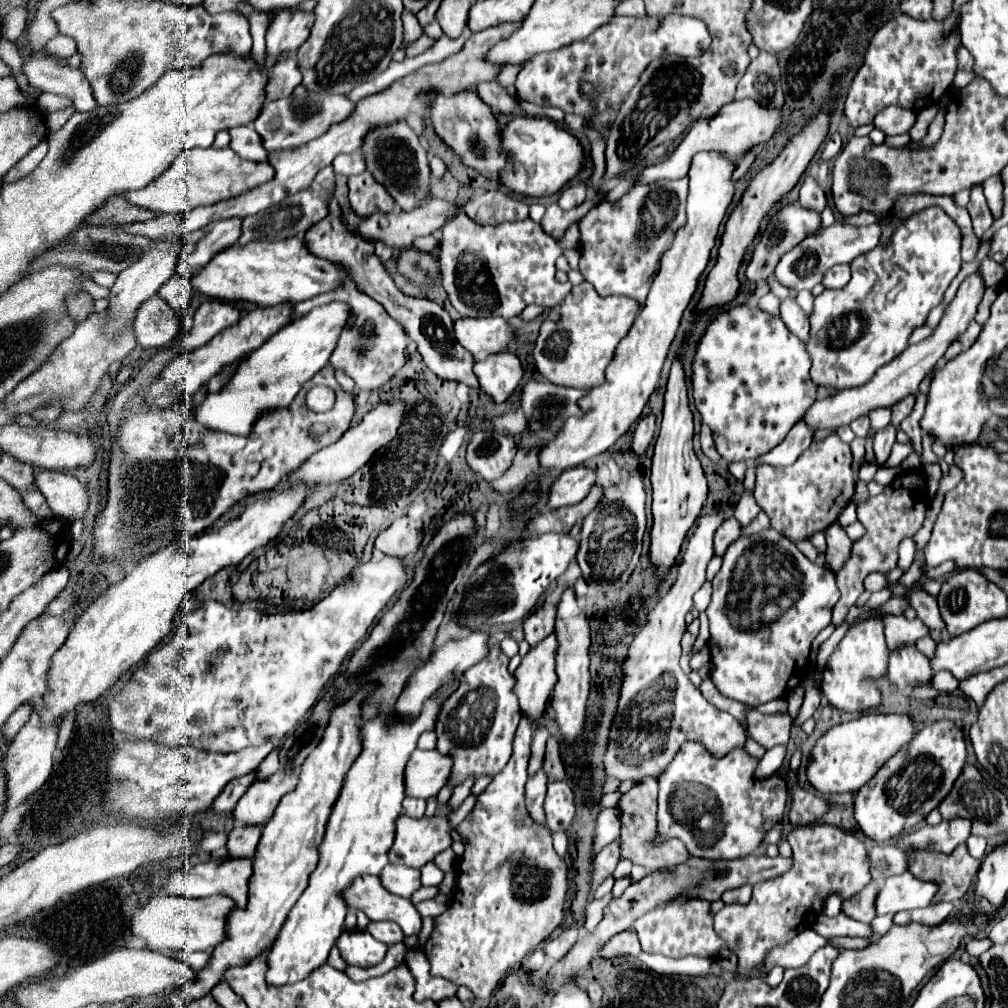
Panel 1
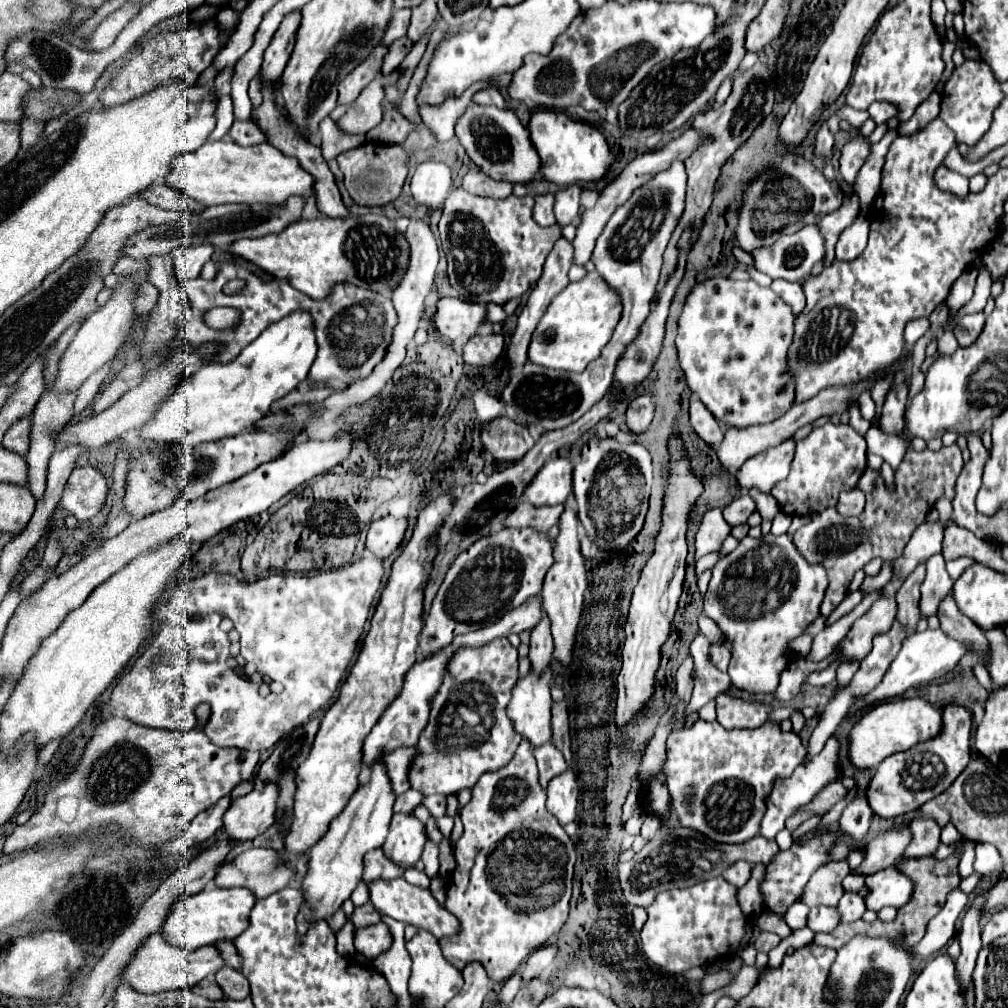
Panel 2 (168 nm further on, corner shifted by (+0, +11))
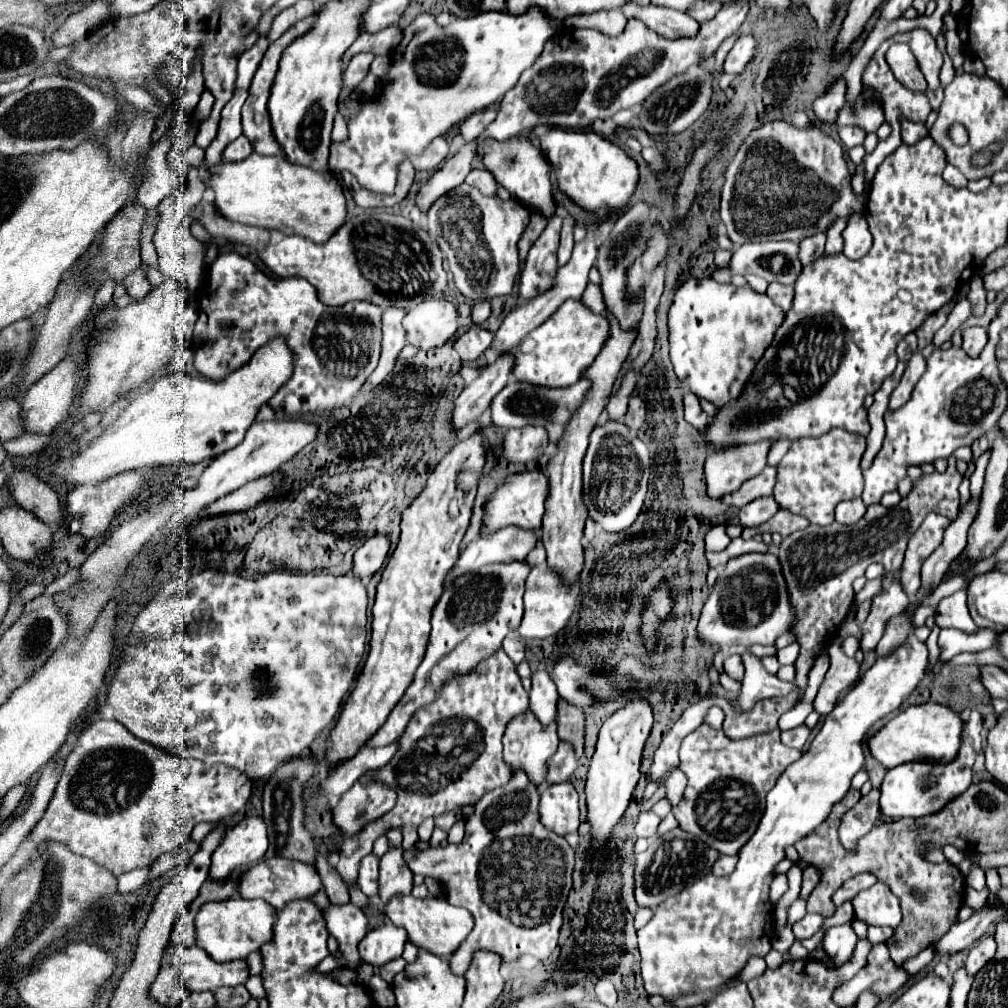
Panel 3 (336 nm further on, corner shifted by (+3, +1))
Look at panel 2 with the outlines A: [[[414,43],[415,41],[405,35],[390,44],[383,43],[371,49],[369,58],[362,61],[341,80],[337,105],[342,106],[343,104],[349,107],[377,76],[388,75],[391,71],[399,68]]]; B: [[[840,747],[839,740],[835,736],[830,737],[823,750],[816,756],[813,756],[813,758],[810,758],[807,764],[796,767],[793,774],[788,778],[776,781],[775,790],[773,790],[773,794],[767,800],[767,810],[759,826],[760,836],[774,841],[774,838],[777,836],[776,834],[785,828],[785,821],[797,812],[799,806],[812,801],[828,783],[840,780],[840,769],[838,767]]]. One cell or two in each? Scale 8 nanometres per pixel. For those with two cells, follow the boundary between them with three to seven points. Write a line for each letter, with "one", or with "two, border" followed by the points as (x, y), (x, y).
A: two, border (388, 44), (381, 65), (382, 73)
B: one

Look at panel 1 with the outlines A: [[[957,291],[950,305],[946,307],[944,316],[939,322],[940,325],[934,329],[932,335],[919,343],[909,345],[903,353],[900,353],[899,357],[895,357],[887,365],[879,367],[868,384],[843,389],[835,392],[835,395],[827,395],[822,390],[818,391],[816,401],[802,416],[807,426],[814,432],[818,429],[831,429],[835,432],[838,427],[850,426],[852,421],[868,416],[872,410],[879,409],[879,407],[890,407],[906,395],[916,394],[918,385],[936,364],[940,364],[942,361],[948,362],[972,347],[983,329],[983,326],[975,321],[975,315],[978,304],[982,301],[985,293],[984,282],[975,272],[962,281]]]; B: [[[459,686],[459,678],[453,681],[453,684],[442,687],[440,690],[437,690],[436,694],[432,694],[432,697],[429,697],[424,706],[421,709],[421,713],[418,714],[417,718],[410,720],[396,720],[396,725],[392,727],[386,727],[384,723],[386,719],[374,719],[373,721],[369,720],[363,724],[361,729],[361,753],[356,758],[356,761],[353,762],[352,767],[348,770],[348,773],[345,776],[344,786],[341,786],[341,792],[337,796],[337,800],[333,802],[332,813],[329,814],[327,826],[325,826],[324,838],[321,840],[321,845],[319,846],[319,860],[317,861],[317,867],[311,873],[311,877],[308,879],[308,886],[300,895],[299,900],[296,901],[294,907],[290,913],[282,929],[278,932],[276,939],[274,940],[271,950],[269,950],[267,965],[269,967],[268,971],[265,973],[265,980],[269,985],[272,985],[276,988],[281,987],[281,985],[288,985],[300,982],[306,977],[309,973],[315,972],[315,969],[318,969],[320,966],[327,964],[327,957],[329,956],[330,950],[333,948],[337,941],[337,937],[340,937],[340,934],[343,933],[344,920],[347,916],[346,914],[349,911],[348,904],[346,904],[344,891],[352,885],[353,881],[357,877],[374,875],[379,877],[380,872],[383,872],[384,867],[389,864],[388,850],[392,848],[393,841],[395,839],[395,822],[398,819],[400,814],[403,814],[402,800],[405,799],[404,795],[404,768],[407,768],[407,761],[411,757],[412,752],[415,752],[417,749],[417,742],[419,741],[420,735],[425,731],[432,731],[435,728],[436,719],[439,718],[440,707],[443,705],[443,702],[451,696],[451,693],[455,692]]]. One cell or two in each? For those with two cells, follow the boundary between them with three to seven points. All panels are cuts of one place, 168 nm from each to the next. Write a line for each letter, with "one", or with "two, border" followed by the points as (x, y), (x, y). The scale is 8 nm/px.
A: two, border (974, 320), (946, 349), (942, 355), (943, 360)
B: one

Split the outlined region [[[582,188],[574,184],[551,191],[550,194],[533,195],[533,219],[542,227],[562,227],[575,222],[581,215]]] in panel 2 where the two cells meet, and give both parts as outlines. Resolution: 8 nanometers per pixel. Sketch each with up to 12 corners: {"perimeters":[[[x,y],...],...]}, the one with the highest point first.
{"perimeters":[[[582,188],[554,190],[554,214],[564,227],[578,220]],[[555,193],[533,195],[533,219],[542,227],[557,225]]]}

